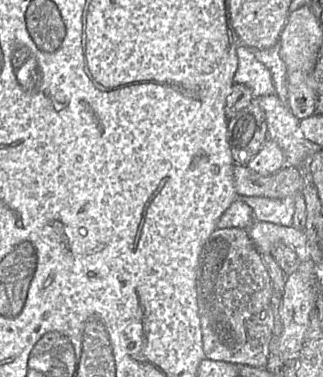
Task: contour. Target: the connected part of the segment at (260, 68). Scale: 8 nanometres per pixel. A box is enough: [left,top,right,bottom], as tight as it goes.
[233,47,276,98]

